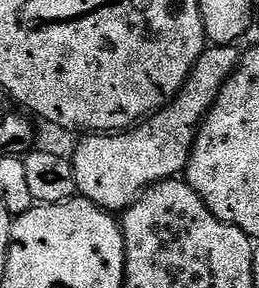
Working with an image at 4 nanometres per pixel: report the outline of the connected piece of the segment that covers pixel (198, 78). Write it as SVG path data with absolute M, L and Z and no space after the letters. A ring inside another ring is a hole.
M214 45L208 47L200 55L198 62L194 64L194 70L173 101L164 105L153 115L145 118L133 129L116 133L95 133L81 138L82 142L72 152L74 174L76 175L76 187L79 194L92 202L96 207L105 209L107 213L121 214L130 208L147 189L159 185L162 181L168 181L185 174L186 165L190 161L198 129L202 121L210 114L210 108L216 103L220 91L226 85L226 80L236 72L240 53L234 45Z

